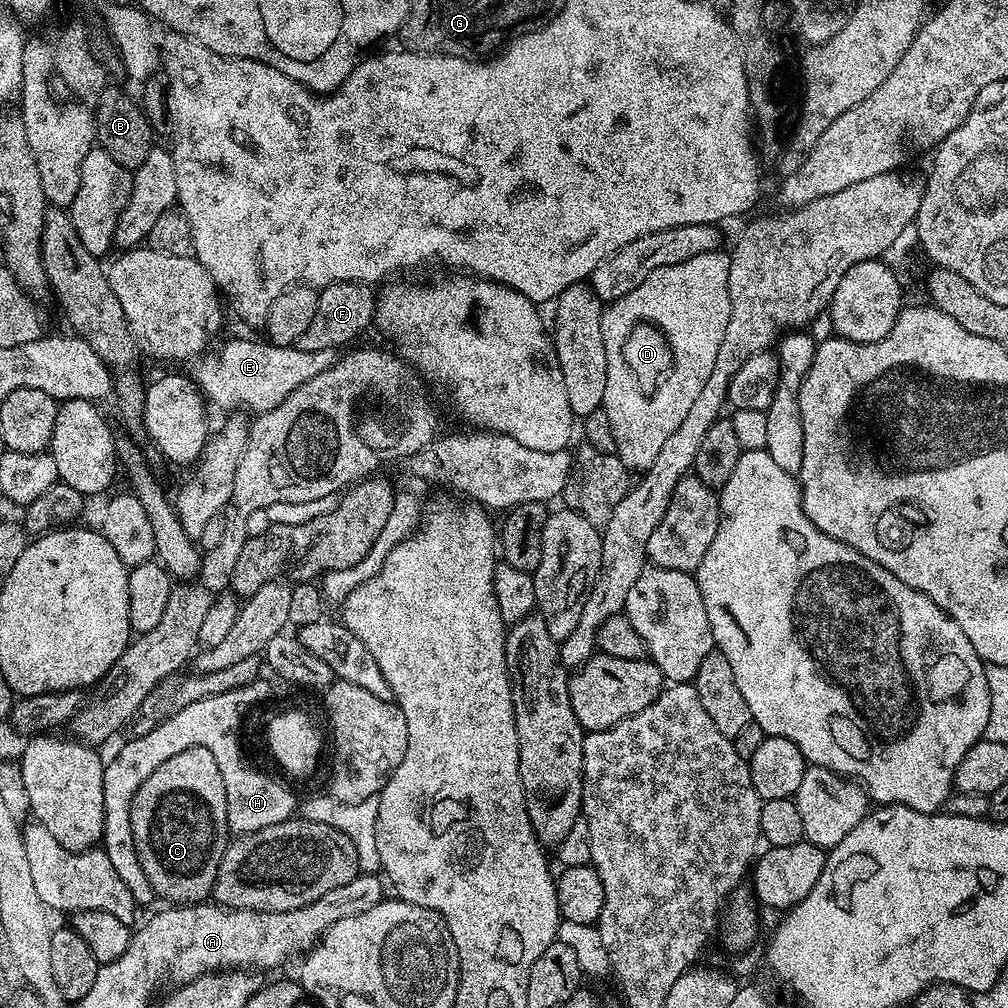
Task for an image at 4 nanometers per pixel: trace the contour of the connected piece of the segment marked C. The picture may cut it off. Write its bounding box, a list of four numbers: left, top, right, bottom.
[133,748,230,905]

